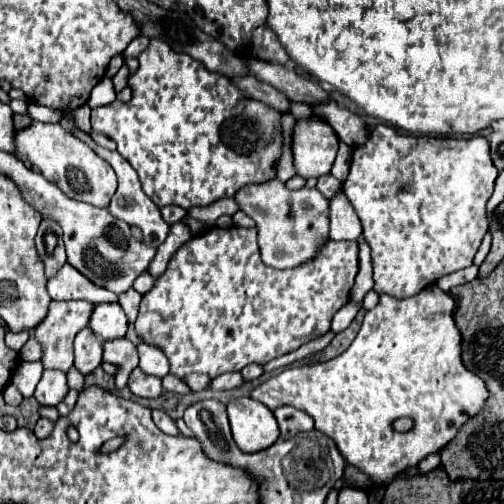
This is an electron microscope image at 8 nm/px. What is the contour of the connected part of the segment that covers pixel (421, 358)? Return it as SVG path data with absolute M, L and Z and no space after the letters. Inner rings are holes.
M430 285L410 299L380 295L378 305L366 311L356 339L342 355L316 365L284 369L260 383L250 397L272 411L282 405L292 405L312 415L316 429L332 437L342 457L370 475L378 489L384 481L402 473L406 467L416 467L430 453L438 453L456 437L460 425L480 413L482 405L486 405L488 389L484 381L476 373L470 373L460 357L462 335L454 323L455 306L450 294L443 292L438 285ZM398 417L412 417L414 429L408 433L394 433L392 423Z

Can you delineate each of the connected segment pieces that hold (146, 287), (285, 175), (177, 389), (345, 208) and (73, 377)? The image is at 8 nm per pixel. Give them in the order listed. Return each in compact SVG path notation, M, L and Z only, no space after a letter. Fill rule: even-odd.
M144 273L144 275L140 275L140 277L136 279L136 283L134 283L134 289L136 289L140 295L144 295L144 293L148 293L148 291L152 289L154 281L156 281L156 277L152 277L150 273Z
M286 143L284 153L282 153L282 159L280 159L280 163L278 163L278 179L286 183L290 177L296 177L296 175L298 175L298 173L296 173L294 163L292 163L292 151L288 149L288 143Z
M166 375L164 379L162 379L162 385L164 385L164 389L166 391L172 391L172 393L190 393L190 389L188 389L188 385L180 379L180 377L174 377L174 375Z
M340 191L334 199L330 199L330 237L334 241L356 241L362 233L362 225L346 199Z
M72 367L70 373L68 373L68 387L70 387L70 389L76 389L78 393L84 391L84 377L78 373L76 367Z

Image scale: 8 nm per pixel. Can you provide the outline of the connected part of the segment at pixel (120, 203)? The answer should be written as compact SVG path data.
M64 115L59 123L64 129L70 131L80 140L84 141L94 149L102 159L106 159L106 161L112 165L112 169L114 169L114 173L116 173L116 177L118 177L118 191L114 193L108 211L110 211L114 217L118 217L118 219L122 219L122 221L126 221L126 223L130 223L130 225L138 225L138 227L142 229L142 233L144 233L144 243L146 243L146 245L158 247L160 243L164 243L164 239L166 239L168 233L170 233L170 225L162 219L158 207L156 207L156 205L146 197L146 193L142 191L140 181L138 181L138 175L136 175L136 171L132 169L132 165L130 165L118 151L110 151L110 149L104 149L104 147L94 145L91 137L81 131L76 125L72 125Z

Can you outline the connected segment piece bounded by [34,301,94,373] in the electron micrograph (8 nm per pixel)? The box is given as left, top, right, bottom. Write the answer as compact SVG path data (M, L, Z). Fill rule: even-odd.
M52 301L48 317L34 329L36 339L44 345L42 365L68 373L74 365L72 341L90 321L94 303L90 301Z

